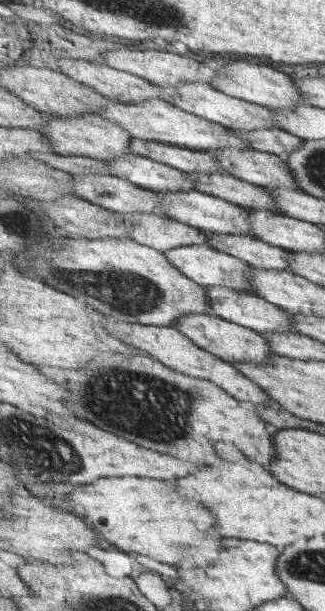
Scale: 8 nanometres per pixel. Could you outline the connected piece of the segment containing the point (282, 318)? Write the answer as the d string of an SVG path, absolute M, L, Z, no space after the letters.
M225 286L205 287L207 304L210 304L208 315L228 319L263 334L295 330L293 316L264 298Z

